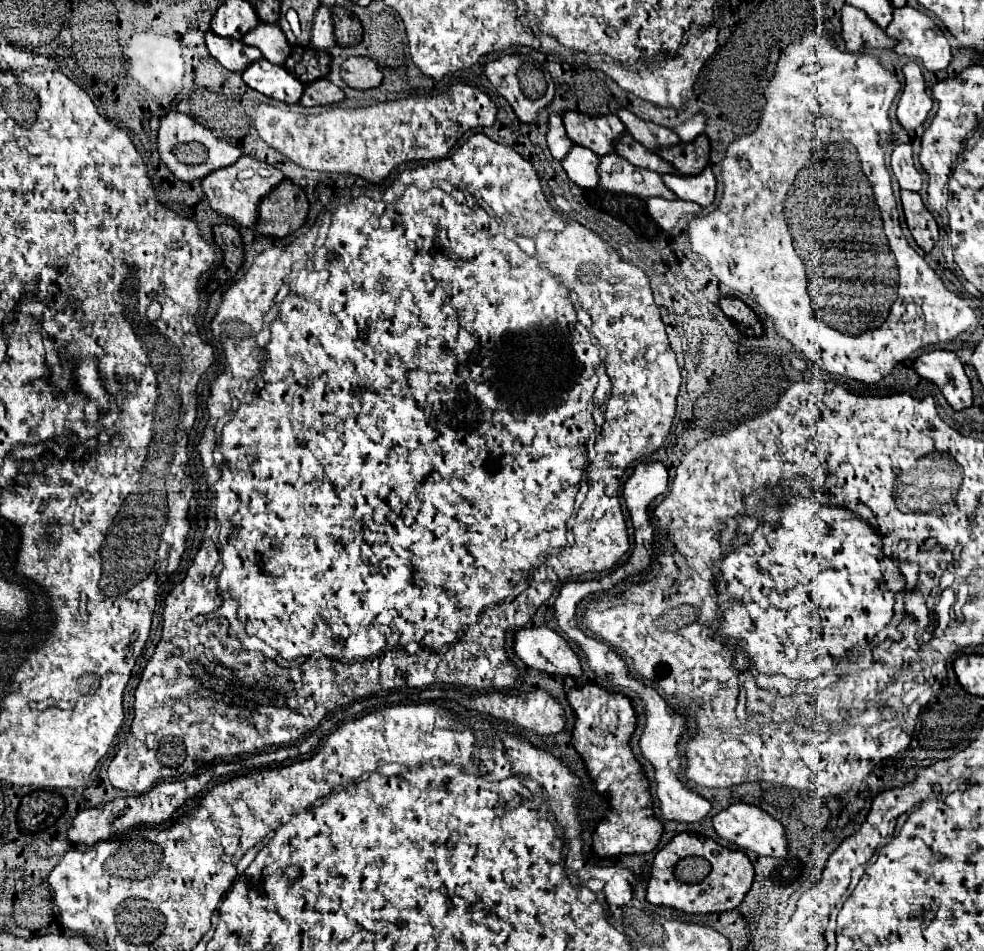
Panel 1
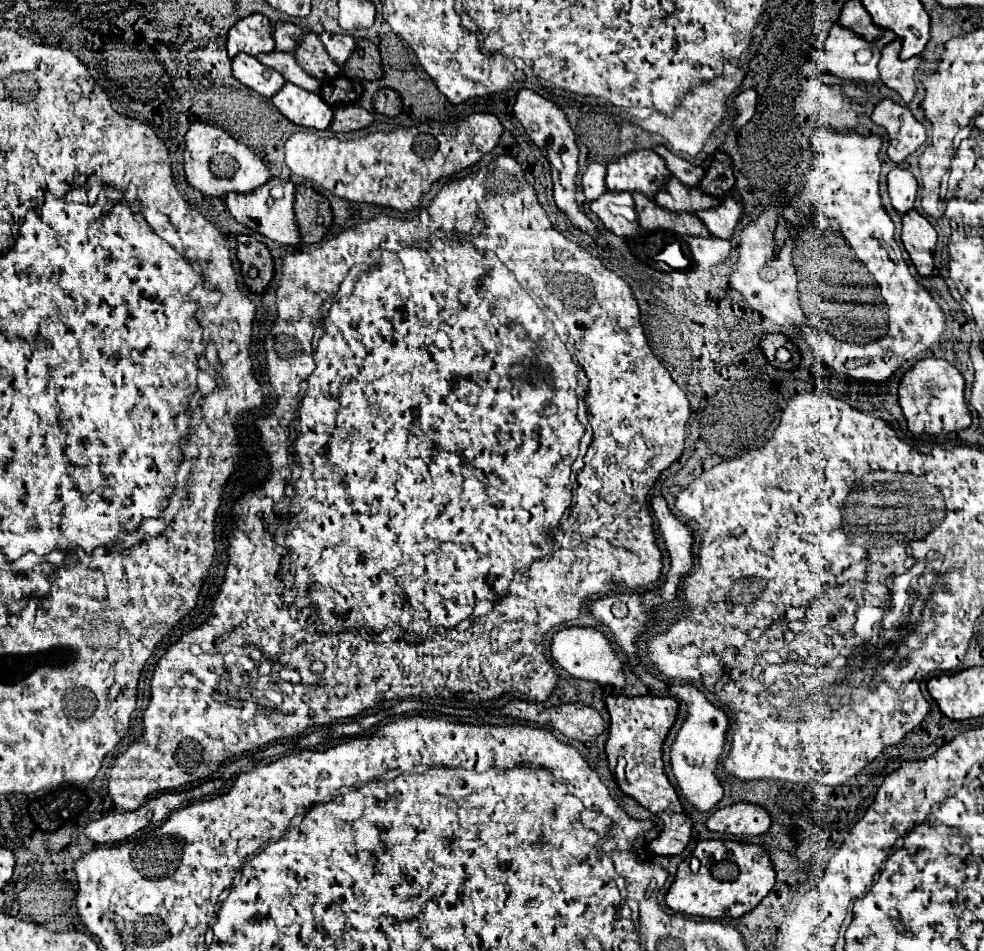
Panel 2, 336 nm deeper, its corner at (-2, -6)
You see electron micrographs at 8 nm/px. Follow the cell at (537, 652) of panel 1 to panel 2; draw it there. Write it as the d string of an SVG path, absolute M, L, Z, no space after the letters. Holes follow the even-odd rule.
M570 627L554 633L550 643L550 655L556 661L558 667L562 667L566 673L570 673L576 679L596 681L600 685L614 685L618 689L624 687L624 675L622 675L622 663L614 655L610 641L596 629L590 627Z

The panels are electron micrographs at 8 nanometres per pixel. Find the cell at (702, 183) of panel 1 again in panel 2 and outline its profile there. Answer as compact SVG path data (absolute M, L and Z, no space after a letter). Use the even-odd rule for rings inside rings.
M728 193L726 199L718 207L712 207L708 211L698 211L696 217L702 219L702 223L708 227L712 235L730 239L738 219L742 217L742 203L738 197L734 199L734 195Z

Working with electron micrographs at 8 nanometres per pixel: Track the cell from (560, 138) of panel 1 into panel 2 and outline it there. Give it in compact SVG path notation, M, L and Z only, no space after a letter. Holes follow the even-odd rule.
M588 163L584 175L582 175L582 189L588 201L598 199L606 187L604 187L604 175L606 175L606 167L600 163Z

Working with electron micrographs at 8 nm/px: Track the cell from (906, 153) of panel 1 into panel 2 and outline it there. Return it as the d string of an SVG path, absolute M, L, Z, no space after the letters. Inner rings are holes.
M896 165L888 173L888 193L890 193L892 205L896 211L906 213L914 209L916 191L918 191L918 181L914 179L914 175L908 169Z

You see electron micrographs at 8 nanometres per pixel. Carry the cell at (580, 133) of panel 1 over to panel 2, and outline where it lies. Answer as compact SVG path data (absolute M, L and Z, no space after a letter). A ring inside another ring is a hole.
M642 149L606 165L606 187L608 191L642 191L652 197L668 175L664 159L654 151Z

